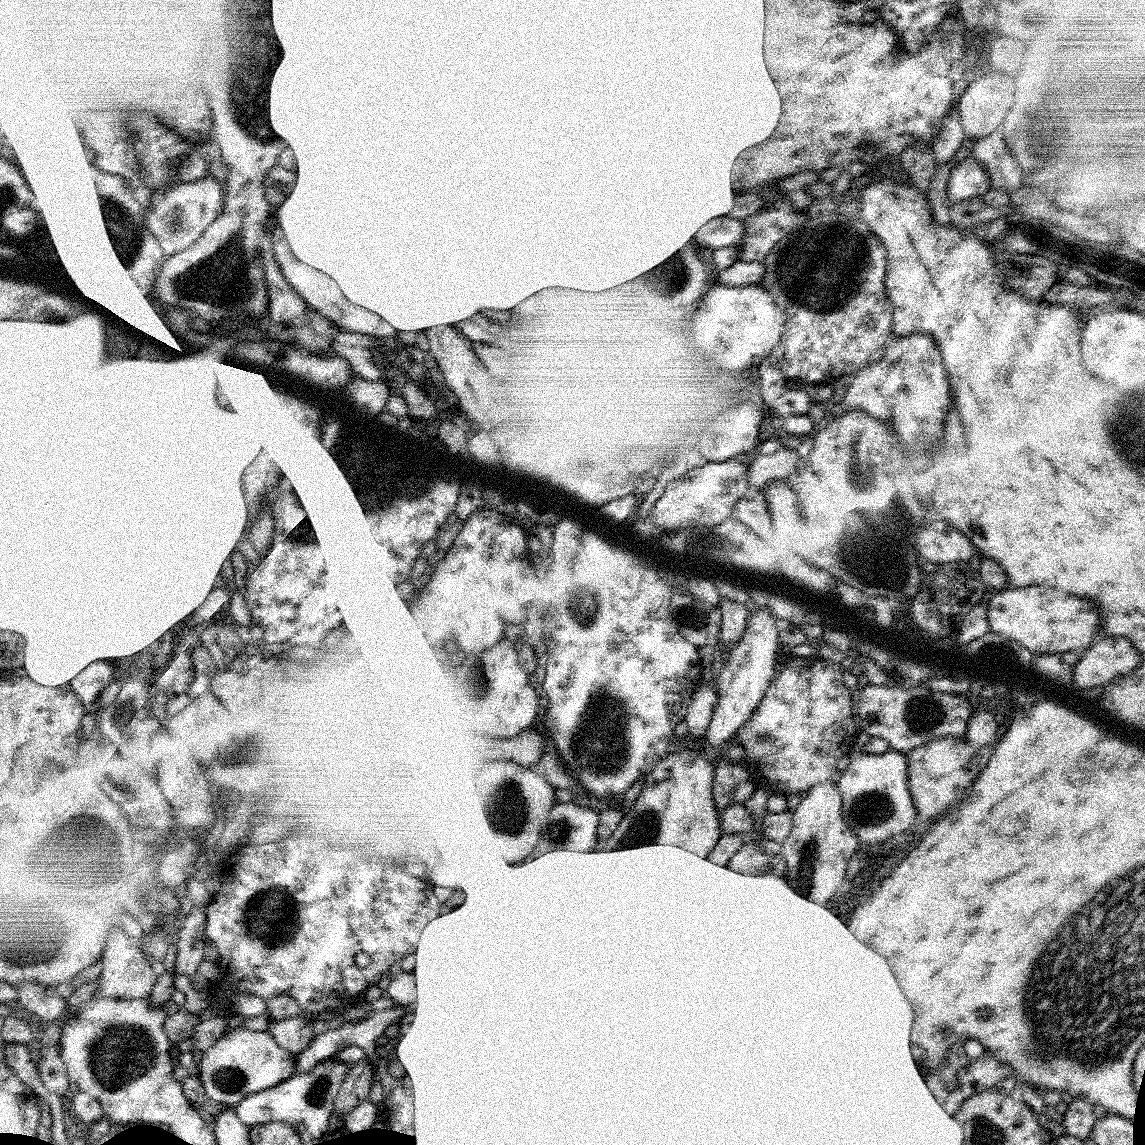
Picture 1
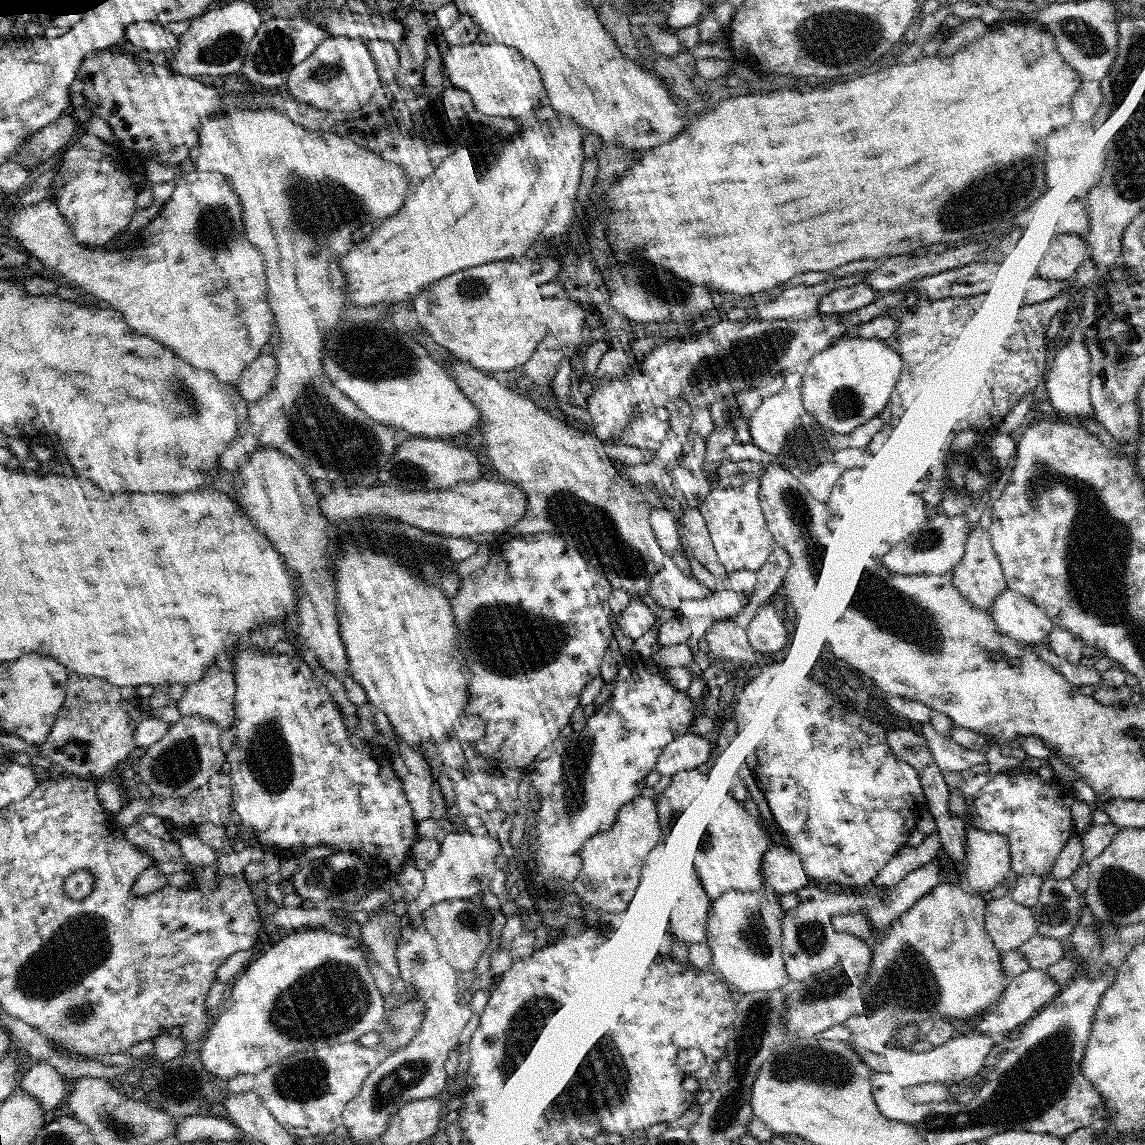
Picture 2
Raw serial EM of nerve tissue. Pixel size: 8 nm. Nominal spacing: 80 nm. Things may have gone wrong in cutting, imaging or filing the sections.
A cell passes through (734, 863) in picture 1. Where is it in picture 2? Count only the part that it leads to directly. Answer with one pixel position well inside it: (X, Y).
(1040, 952)

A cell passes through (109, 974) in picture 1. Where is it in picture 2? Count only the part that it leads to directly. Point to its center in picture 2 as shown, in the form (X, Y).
(417, 1122)

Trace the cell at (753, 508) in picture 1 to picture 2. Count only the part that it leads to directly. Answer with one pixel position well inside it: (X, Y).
(978, 577)

